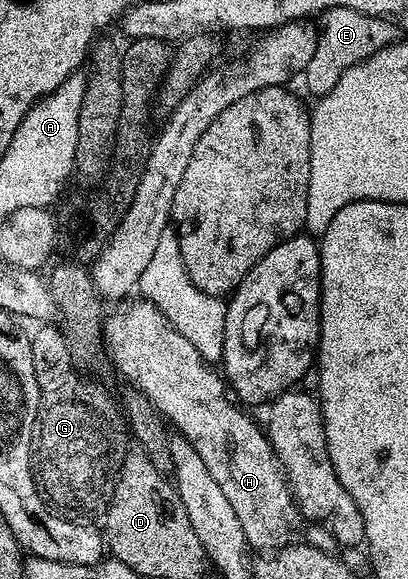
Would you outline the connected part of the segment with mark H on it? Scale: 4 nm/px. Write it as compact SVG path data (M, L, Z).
M134 300L125 302L127 305L123 313L118 313L115 317L107 316L104 321L104 345L108 353L110 349L115 367L134 384L131 386L136 387L137 392L144 394L158 408L159 413L172 425L174 423L178 428L175 430L188 438L192 447L196 447L196 451L200 451L200 459L204 459L208 471L212 471L212 479L220 483L220 491L224 491L225 498L232 503L232 508L243 527L246 544L251 550L277 551L295 544L304 525L304 516L298 508L286 474L283 473L282 465L274 454L267 434L261 428L258 430L237 409L239 406L232 400L227 382L210 370L213 369L211 362L202 358L200 351L196 351L196 347L192 347L192 343L188 343L188 339L184 339L184 335L180 335L180 331L176 331L172 323L168 323L165 315L151 301Z

